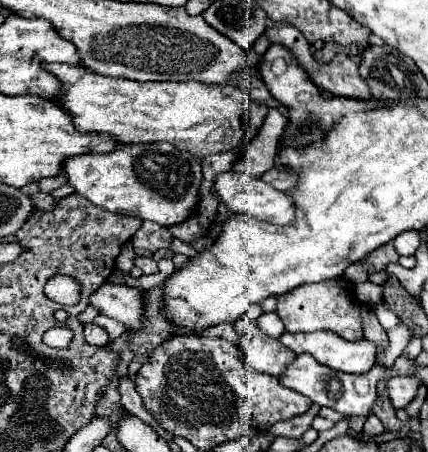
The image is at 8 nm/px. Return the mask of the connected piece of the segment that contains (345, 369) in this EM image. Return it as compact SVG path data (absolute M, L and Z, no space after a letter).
M314 331L314 333L284 333L280 343L300 353L310 353L320 365L342 373L366 373L374 365L374 343L368 339L362 341L346 341L330 331Z

